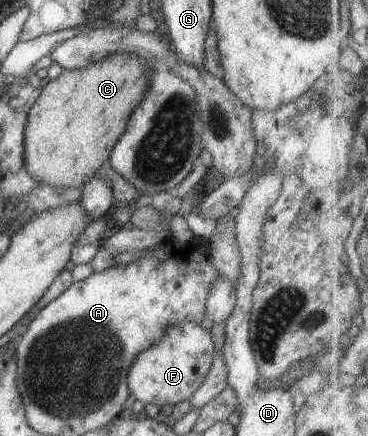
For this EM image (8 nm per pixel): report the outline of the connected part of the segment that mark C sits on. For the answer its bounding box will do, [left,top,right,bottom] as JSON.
[24,55,152,189]

